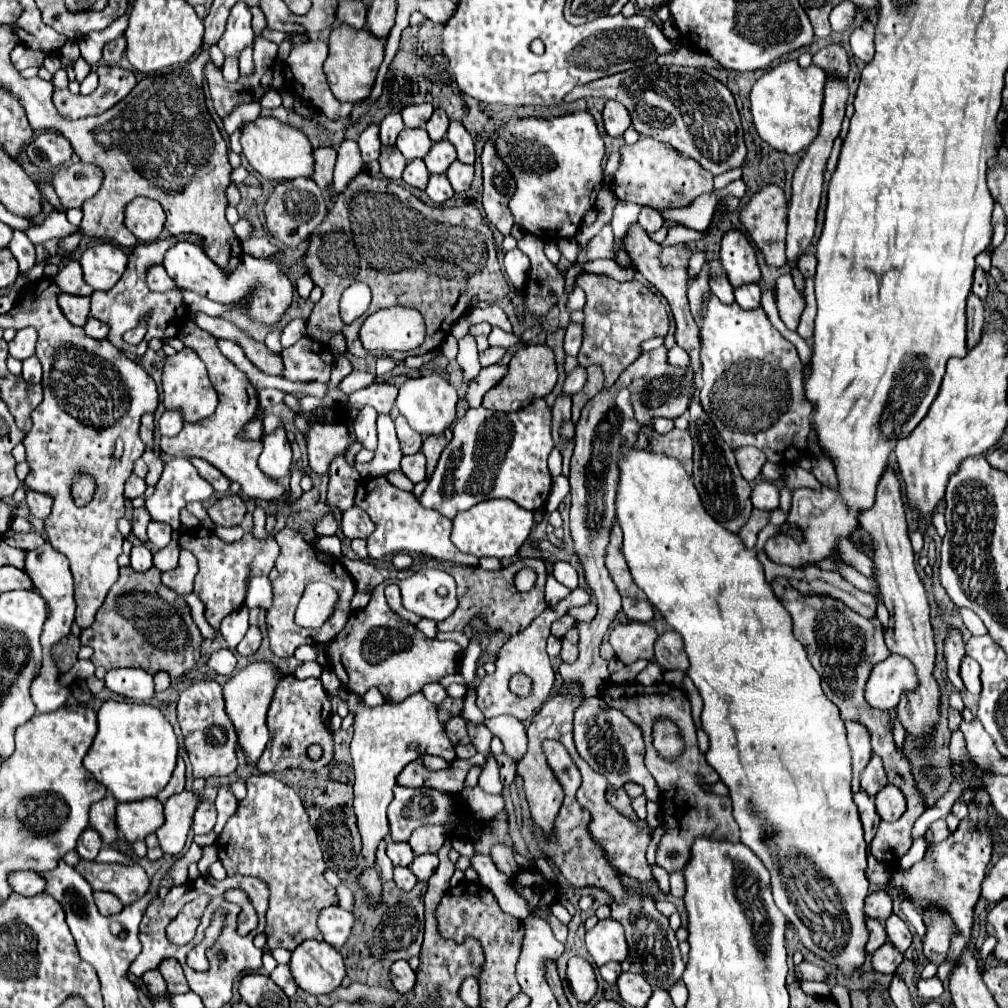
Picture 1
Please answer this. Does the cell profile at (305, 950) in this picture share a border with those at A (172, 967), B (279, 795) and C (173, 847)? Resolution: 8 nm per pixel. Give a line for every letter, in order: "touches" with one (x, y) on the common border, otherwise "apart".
A: apart
B: touches (302, 942)
C: apart

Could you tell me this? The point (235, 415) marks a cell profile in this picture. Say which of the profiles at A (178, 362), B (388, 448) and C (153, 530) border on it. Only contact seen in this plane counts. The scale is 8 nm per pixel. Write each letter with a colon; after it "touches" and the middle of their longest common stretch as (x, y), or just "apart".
A: touches (210, 382)
B: apart
C: apart

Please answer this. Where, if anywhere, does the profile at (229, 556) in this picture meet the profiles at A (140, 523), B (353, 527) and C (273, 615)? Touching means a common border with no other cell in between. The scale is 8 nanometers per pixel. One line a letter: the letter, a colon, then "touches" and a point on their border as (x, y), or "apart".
A: apart
B: apart
C: touches (279, 549)

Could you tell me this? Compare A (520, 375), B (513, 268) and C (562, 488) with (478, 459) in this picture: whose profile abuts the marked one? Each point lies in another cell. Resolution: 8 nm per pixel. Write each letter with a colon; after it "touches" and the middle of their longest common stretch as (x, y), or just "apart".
A: touches (512, 410)
B: apart
C: touches (549, 492)

